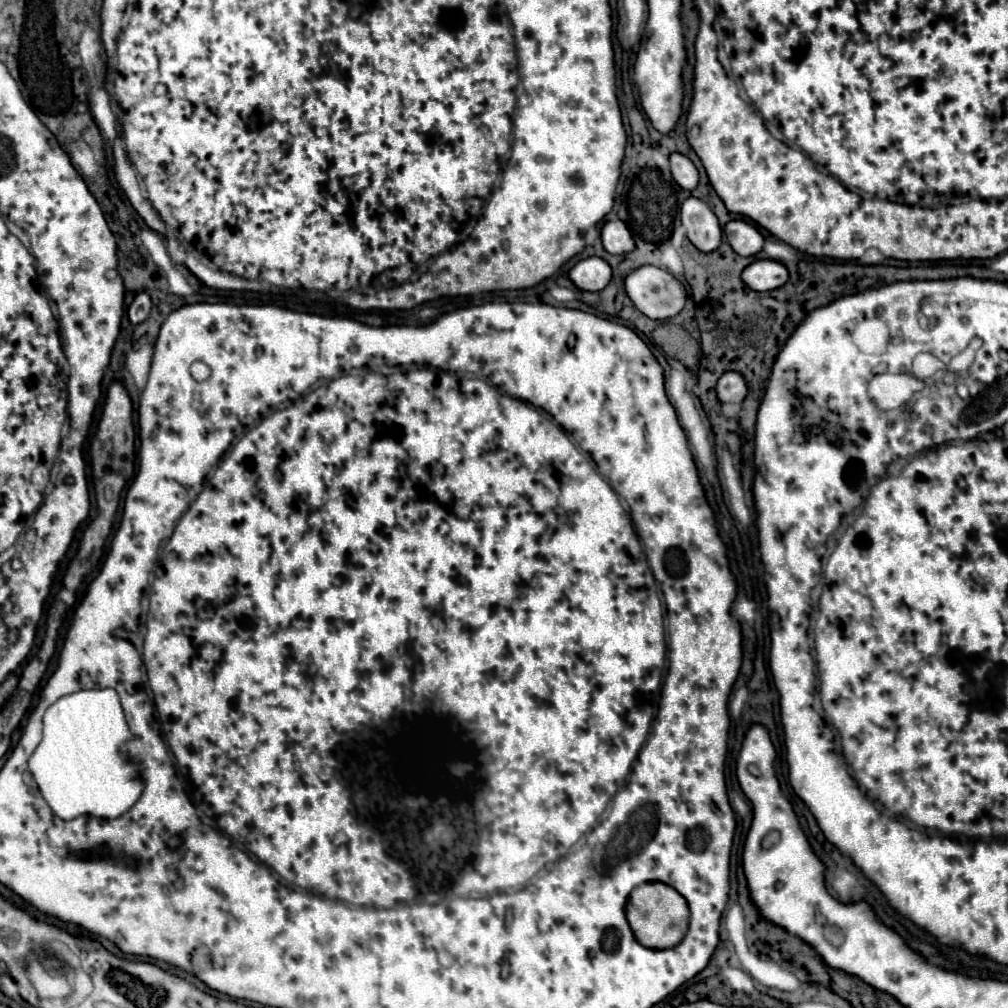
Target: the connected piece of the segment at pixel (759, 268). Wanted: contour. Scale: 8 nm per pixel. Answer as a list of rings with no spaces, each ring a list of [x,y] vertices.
[[[759,259],[743,269],[741,279],[753,291],[771,291],[771,289],[785,285],[789,279],[789,273],[787,273],[785,265],[781,265],[779,261]]]

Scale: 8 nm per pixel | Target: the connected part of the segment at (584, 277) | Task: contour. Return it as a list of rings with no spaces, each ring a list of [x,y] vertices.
[[[587,257],[569,269],[569,279],[581,291],[601,291],[611,281],[611,267],[599,257]]]

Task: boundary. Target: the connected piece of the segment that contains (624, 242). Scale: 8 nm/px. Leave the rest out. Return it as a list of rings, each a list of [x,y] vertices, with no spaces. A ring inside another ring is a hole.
[[[613,219],[607,221],[601,229],[601,239],[603,239],[603,247],[607,253],[611,255],[621,255],[621,253],[629,253],[635,249],[633,237],[627,229],[627,225],[621,219]]]

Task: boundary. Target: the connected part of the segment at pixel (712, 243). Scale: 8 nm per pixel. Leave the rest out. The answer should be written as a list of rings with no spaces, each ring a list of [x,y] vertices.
[[[689,197],[681,207],[681,223],[689,241],[703,253],[711,253],[721,245],[721,227],[715,213],[705,201]]]

